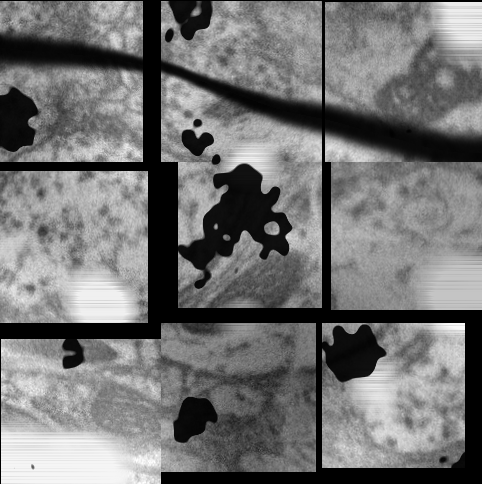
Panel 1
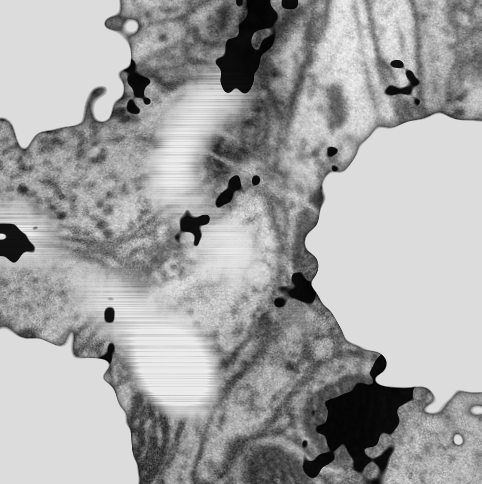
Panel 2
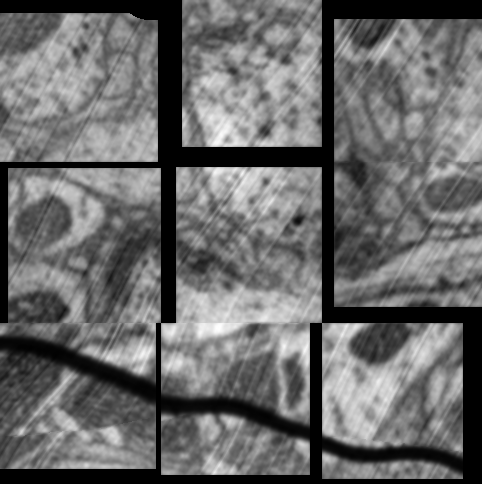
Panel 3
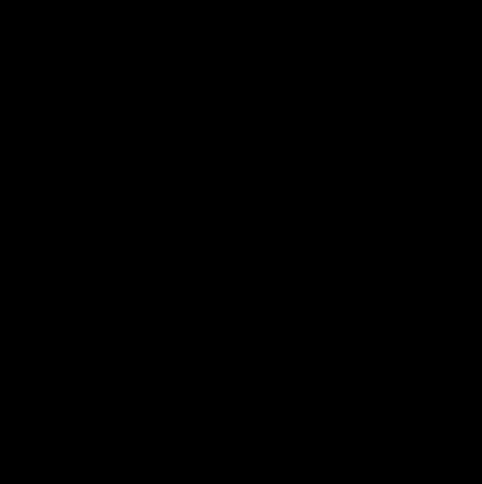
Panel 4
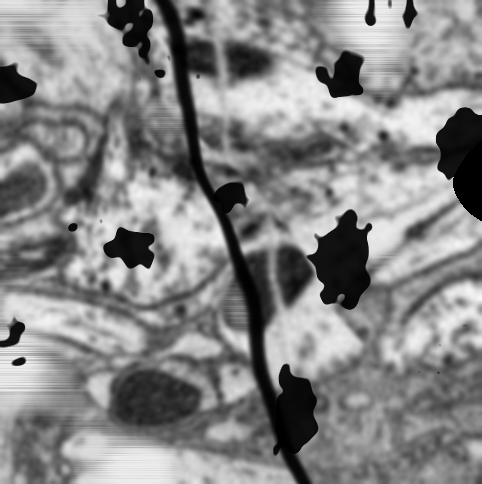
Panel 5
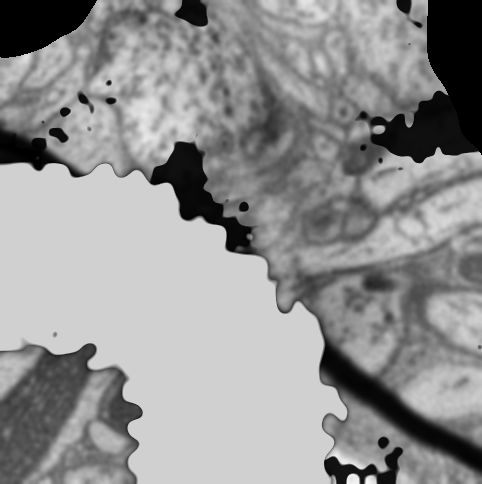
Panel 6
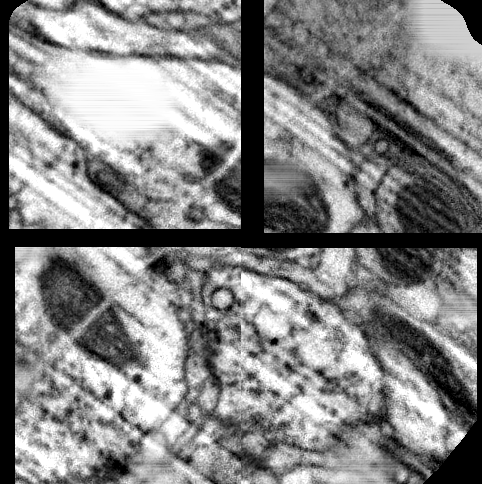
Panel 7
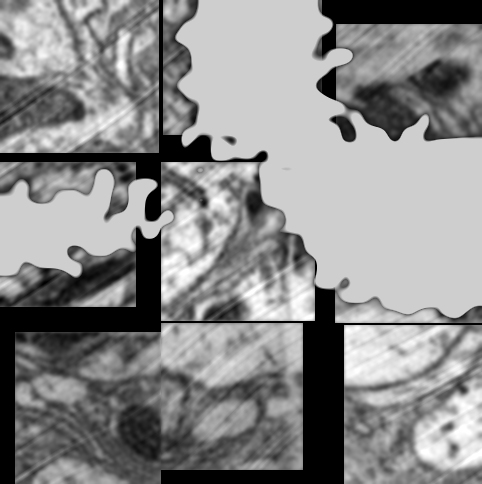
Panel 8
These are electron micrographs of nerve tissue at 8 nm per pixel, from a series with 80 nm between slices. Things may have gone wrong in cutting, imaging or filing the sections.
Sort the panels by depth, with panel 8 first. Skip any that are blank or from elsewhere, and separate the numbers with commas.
8, 1, 7, 5, 2, 3, 6

